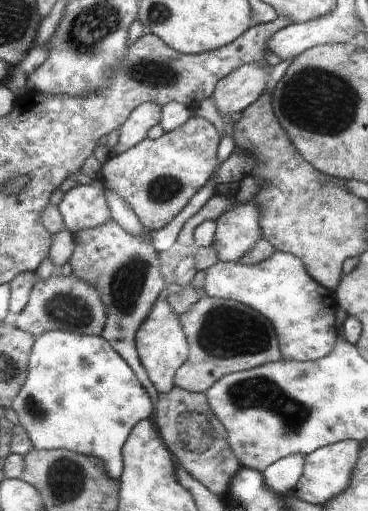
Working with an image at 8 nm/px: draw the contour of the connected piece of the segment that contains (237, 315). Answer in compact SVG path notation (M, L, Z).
M203 293L179 318L188 340L188 361L175 375L175 386L182 390L205 394L229 374L283 359L272 321L239 301L217 299Z

